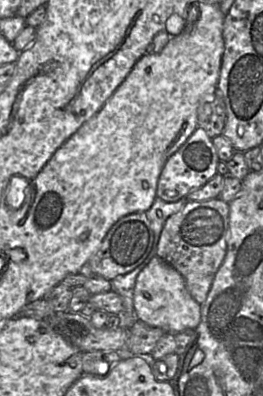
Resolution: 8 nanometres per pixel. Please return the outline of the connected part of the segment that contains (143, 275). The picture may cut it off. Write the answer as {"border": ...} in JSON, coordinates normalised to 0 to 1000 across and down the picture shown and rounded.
{"border":[[[597,644],[521,697],[506,765],[517,806],[612,828],[627,841],[745,831],[764,808],[764,773],[722,745],[696,697]]]}

